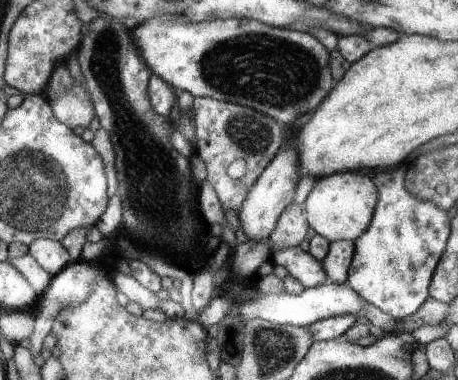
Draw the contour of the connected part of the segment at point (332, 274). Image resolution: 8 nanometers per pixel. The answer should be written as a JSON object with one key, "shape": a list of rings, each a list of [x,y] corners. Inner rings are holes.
{"shape":[[[332,241],[328,255],[321,261],[328,274],[328,282],[340,285],[347,283],[354,256],[354,241]]]}

